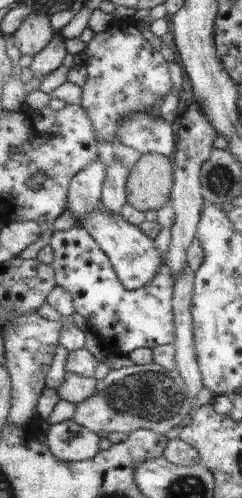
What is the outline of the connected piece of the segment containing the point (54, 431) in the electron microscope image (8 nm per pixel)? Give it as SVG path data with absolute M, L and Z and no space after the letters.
M74 420L51 425L46 435L46 445L63 462L91 460L101 452L99 435L78 425Z

